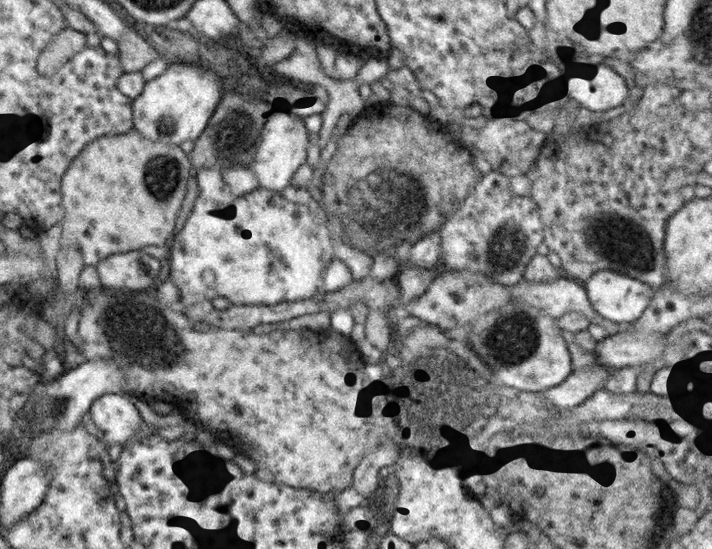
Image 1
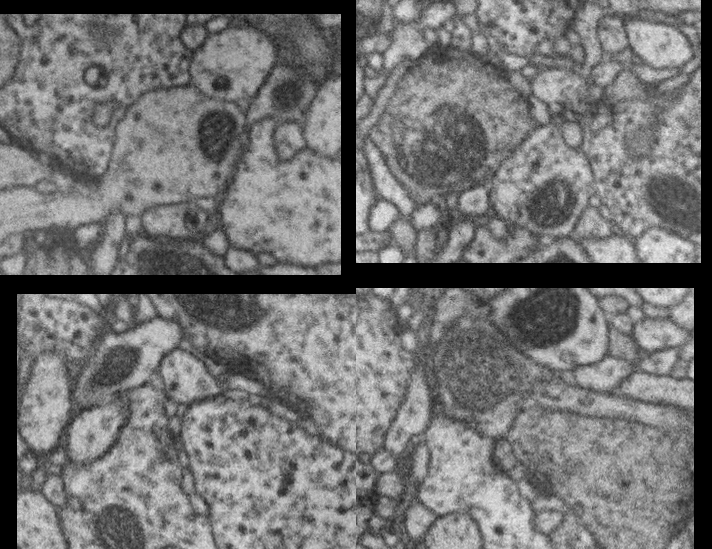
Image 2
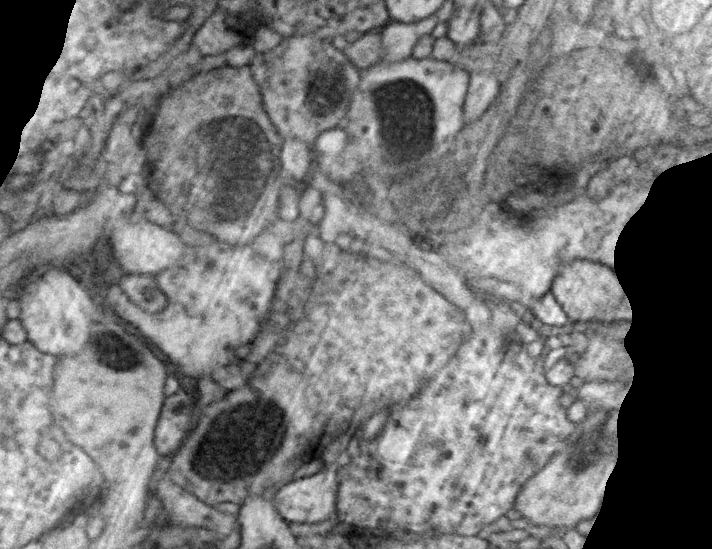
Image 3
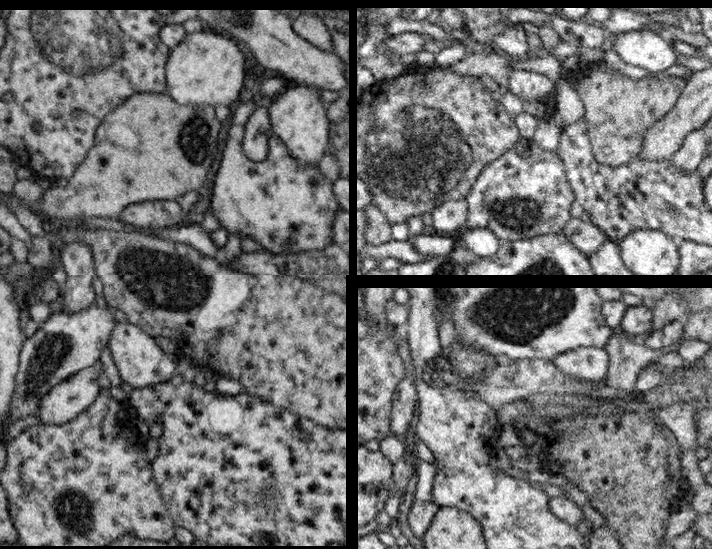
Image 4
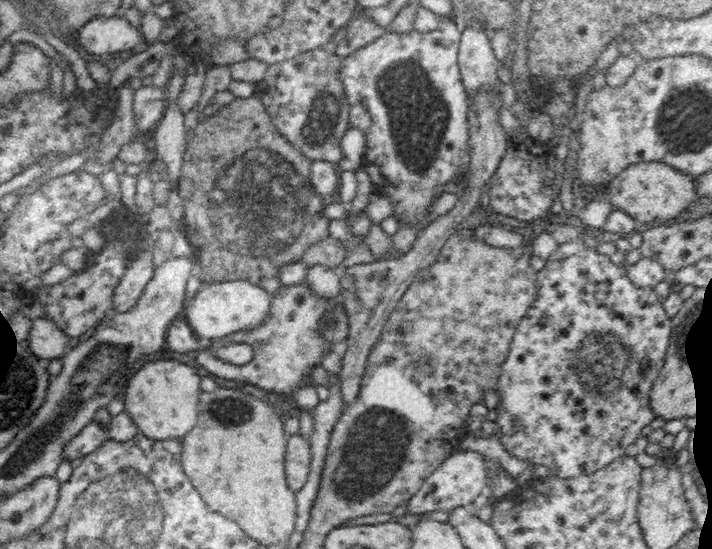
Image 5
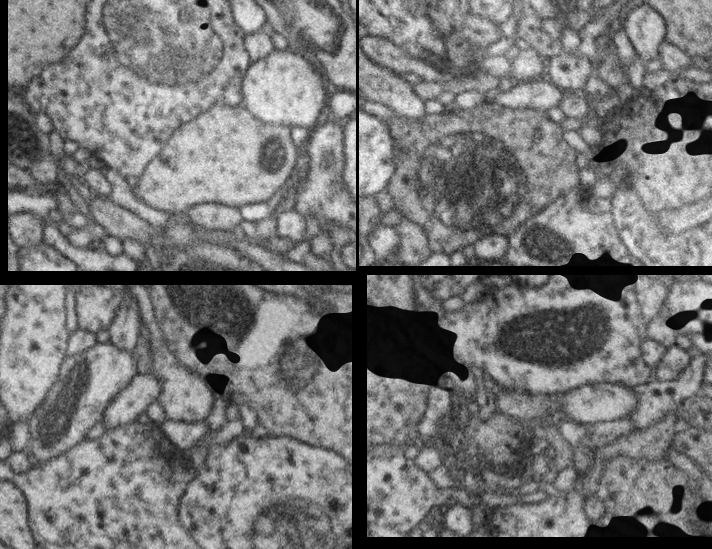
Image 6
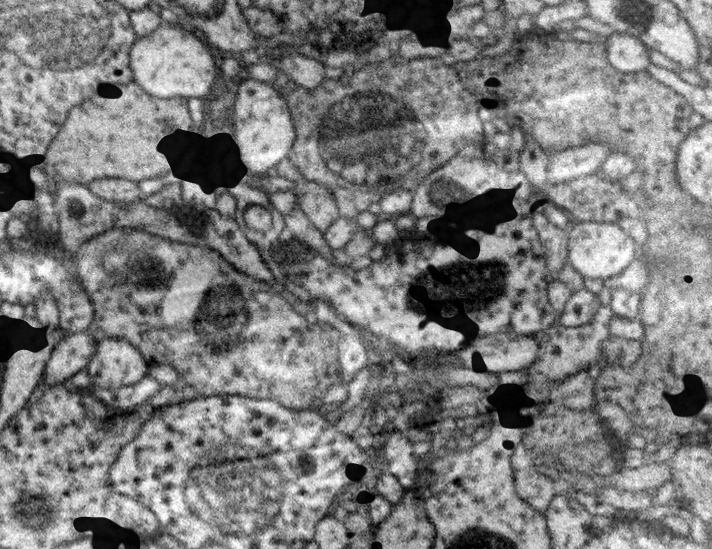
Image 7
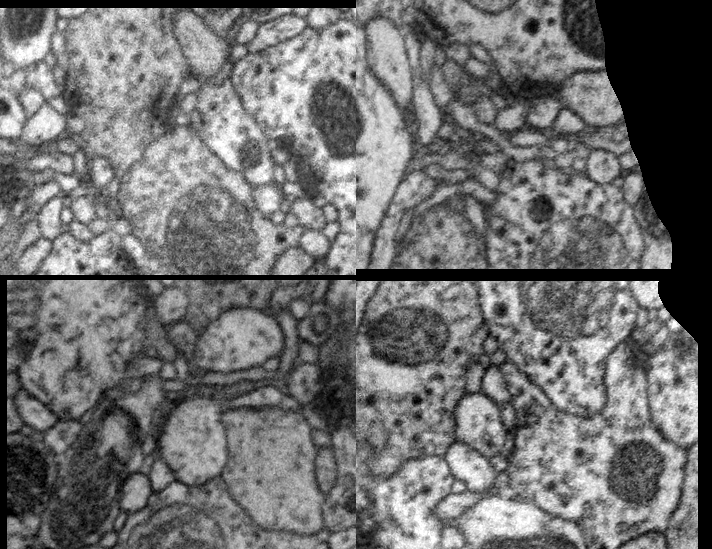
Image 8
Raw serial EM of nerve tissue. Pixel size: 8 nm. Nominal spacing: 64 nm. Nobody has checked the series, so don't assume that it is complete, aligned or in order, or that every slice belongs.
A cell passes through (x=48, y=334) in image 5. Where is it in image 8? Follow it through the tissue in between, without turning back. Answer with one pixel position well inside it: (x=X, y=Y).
(x=38, y=415)

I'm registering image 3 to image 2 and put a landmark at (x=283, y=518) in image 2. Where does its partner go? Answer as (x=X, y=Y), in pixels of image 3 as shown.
(x=473, y=463)

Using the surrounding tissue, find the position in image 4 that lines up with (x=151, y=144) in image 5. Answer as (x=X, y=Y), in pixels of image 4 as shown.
(x=465, y=42)

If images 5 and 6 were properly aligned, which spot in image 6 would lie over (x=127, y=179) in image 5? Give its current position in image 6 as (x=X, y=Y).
(x=500, y=51)

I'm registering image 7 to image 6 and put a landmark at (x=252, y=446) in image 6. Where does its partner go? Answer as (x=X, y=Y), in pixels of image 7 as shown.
(x=184, y=402)

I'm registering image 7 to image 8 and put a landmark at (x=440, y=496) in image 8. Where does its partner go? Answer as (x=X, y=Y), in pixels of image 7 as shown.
(x=57, y=314)

